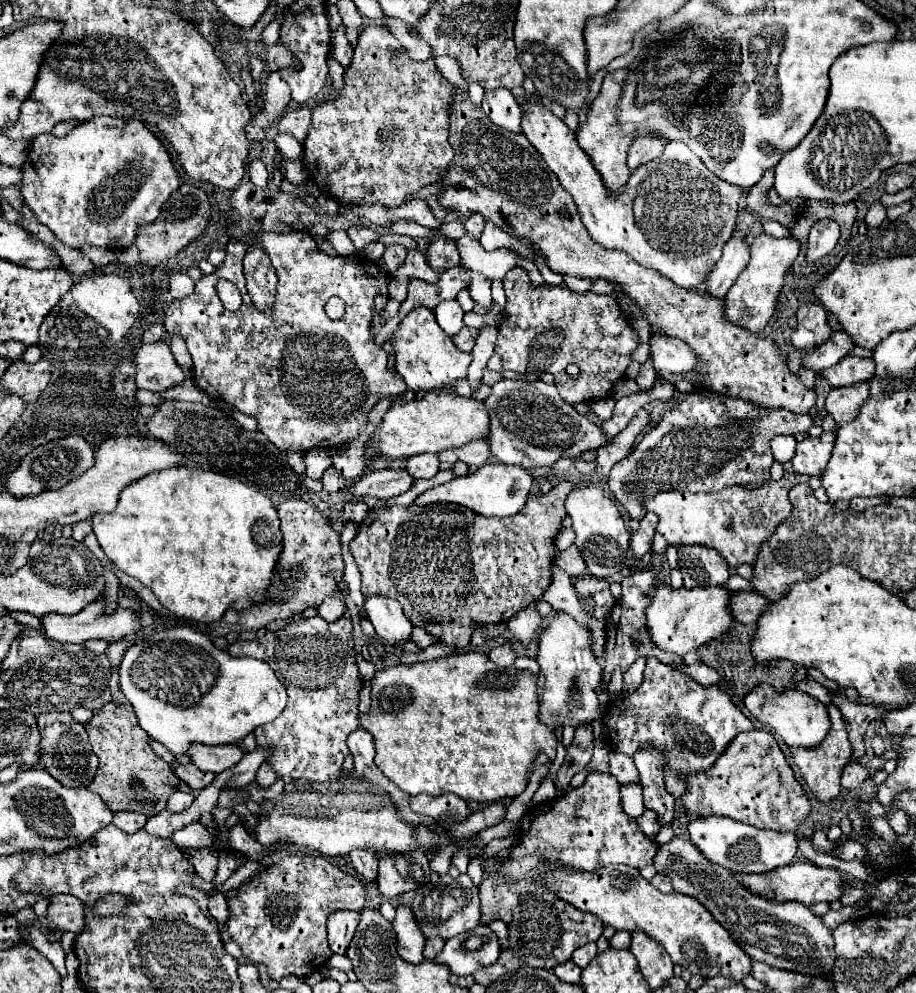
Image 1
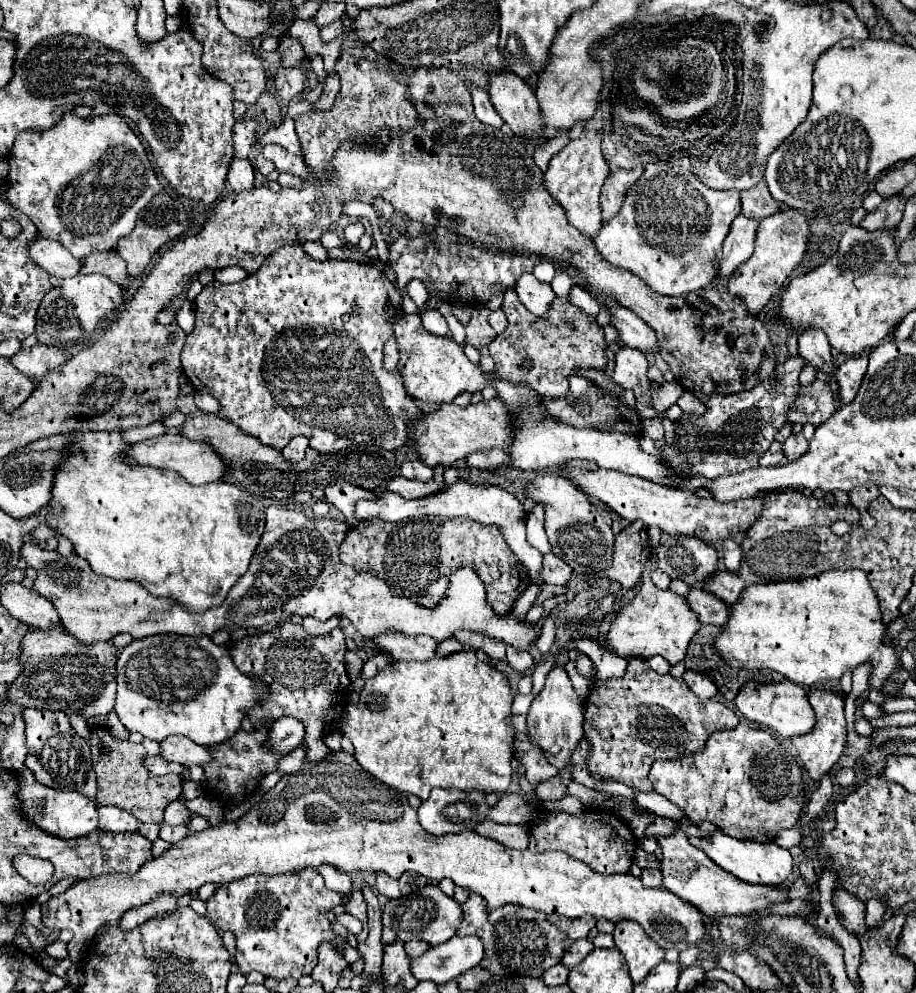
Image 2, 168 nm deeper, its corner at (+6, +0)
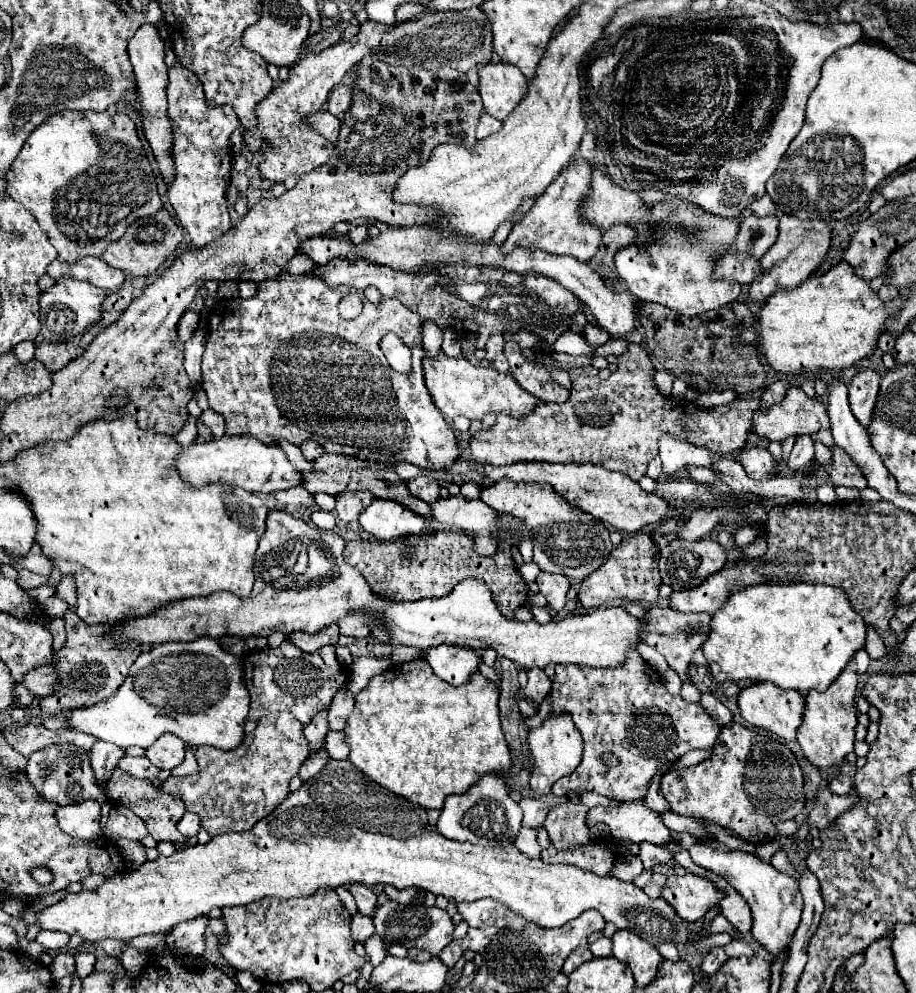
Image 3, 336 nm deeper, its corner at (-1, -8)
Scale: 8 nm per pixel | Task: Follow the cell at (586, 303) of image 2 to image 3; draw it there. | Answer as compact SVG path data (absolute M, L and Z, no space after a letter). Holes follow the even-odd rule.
M587 323L583 327L583 337L587 339L587 343L591 343L593 347L603 345L605 341L609 341L609 333L605 333L605 329L601 329L597 323Z

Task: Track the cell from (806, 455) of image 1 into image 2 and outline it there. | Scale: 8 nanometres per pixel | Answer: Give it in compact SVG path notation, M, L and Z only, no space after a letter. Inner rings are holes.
M792 433L782 445L782 451L788 461L796 461L798 457L802 457L802 453L806 453L806 449L808 449L808 441L804 439L802 433Z

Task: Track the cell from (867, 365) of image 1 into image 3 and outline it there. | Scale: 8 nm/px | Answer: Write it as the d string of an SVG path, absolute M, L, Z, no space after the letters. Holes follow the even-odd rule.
M863 369L849 383L851 411L857 417L857 421L865 427L869 425L869 417L873 413L875 397L879 391L879 381L881 381L879 373L875 373L873 369Z

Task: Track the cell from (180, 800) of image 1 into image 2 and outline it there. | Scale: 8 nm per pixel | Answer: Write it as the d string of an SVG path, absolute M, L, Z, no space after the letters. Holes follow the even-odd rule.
M184 799L172 801L164 811L164 823L168 823L168 825L182 825L188 819L190 819L190 813L188 813L188 807L186 807Z

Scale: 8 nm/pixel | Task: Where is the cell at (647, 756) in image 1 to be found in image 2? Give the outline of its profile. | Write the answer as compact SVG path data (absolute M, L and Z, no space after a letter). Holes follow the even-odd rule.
M682 829L658 843L662 847L662 861L660 861L660 871L664 873L662 887L678 895L682 901L694 905L702 915L710 919L720 919L720 917L738 915L738 913L748 915L756 909L764 909L788 899L788 889L784 887L778 889L778 887L766 887L766 885L752 885L736 879L724 869L718 869L718 865L714 865L714 861L710 861L706 853L702 853L700 849L688 843L688 837L684 835Z

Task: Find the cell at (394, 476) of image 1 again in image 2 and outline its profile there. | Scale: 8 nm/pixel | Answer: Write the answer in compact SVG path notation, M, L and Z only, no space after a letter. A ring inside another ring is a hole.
M398 475L390 481L388 489L402 495L404 499L418 499L418 497L430 497L434 493L442 493L442 489L446 489L446 485L438 485L436 481L428 481L428 483L408 481L402 475Z

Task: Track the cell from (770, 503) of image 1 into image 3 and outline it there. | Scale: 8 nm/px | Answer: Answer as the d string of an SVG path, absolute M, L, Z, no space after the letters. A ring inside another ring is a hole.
M521 461L521 463L513 463L513 465L503 465L503 467L485 465L485 475L493 483L497 483L501 479L547 483L557 493L561 493L571 505L577 505L585 513L593 515L595 519L599 519L603 523L609 523L611 527L615 527L617 531L623 531L623 533L649 531L655 523L661 523L671 511L671 507L665 499L643 491L635 481L631 481L623 473L607 471L607 469L591 465L591 463L561 465L561 463L545 463L545 461Z

